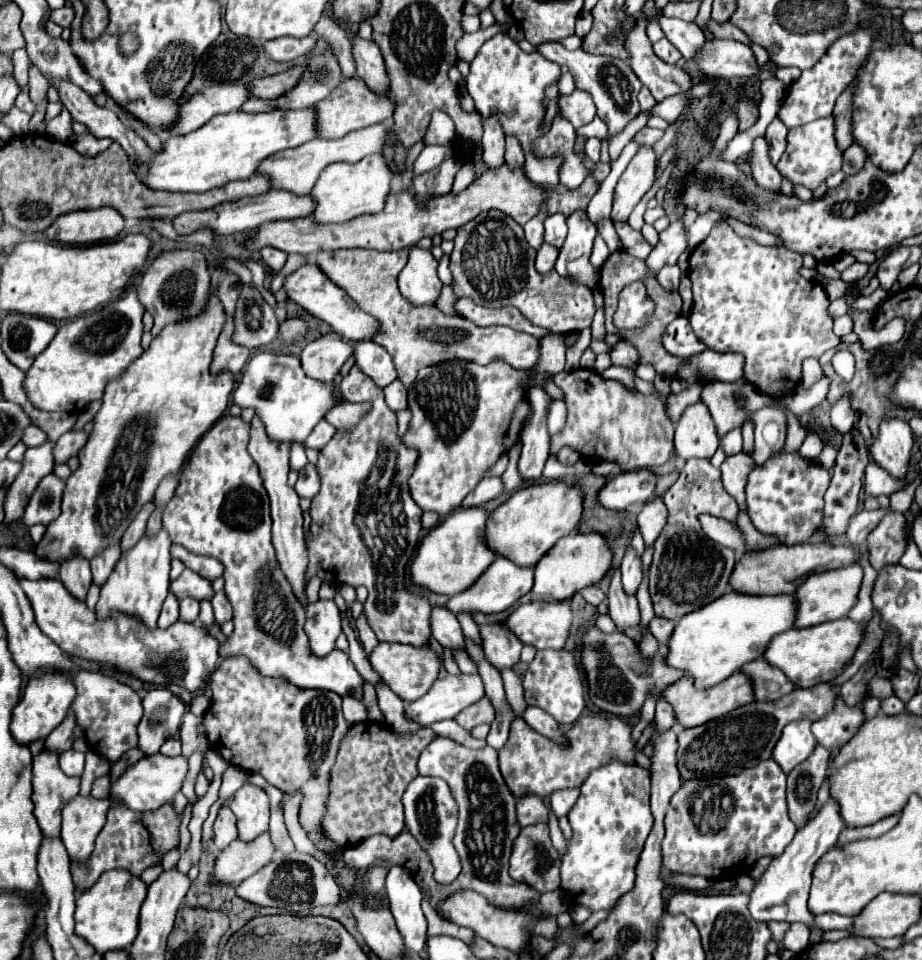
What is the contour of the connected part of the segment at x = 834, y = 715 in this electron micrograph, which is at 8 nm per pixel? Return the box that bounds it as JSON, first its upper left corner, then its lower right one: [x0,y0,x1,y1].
[812,695,866,749]

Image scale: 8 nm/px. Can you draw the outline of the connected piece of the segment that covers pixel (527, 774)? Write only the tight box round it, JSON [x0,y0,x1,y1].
[498,715,636,797]

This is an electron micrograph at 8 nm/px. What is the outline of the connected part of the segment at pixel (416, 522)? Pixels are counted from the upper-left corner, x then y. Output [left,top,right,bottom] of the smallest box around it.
[306,365,432,647]

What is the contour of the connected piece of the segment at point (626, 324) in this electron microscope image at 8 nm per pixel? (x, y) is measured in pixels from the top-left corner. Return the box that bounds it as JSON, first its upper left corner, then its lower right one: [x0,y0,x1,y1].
[614,281,654,329]

